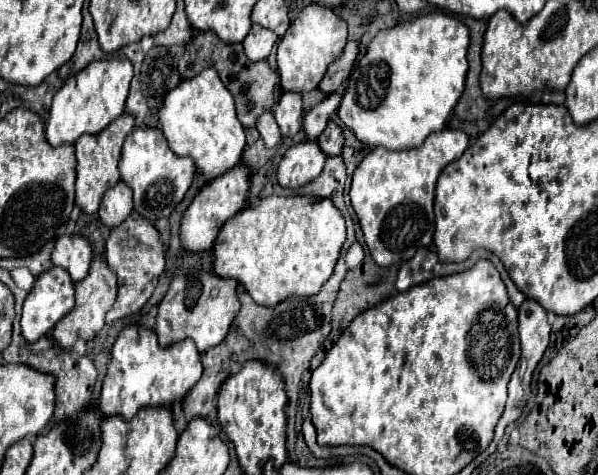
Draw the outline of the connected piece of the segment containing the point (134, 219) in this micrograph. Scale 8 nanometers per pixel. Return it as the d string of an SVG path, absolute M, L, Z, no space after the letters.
M133 212L123 224L111 230L111 236L107 238L105 246L105 260L109 268L113 268L113 272L117 274L117 286L119 286L117 300L113 308L107 312L107 322L115 322L119 318L139 312L151 298L157 280L165 270L165 246L159 238L157 228L145 218L141 218L141 214Z

